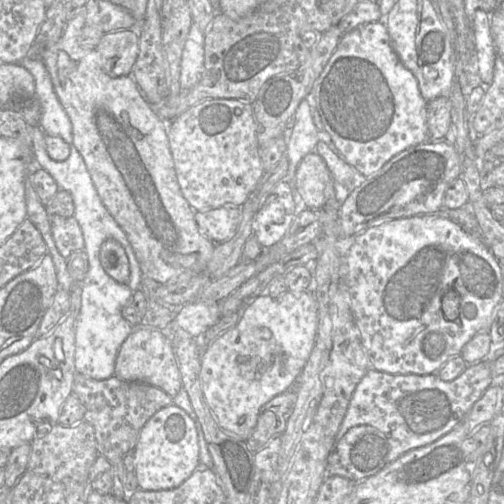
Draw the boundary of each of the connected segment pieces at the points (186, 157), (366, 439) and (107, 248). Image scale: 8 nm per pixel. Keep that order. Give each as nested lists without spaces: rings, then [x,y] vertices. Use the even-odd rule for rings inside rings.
[[[234,99],[205,100],[168,122],[167,137],[181,192],[195,212],[226,205],[241,207],[264,174],[253,109],[248,103]]]
[[[484,359],[477,363],[468,364],[464,371],[452,381],[443,381],[437,374],[427,374],[427,375],[417,375],[417,374],[407,374],[407,375],[395,375],[386,372],[380,372],[373,368],[370,368],[362,379],[357,384],[352,397],[350,399],[347,411],[343,418],[343,421],[340,425],[339,431],[336,435],[334,445],[331,449],[331,452],[327,458],[326,472],[327,475],[338,475],[348,480],[357,483],[361,480],[364,480],[377,472],[379,472],[387,464],[395,461],[397,458],[403,454],[419,448],[426,446],[438,440],[440,437],[444,436],[452,429],[454,429],[458,424],[462,422],[466,414],[470,411],[473,404],[482,396],[488,387],[494,381],[494,377],[491,374],[490,365],[487,359]]]
[[[114,239],[105,240],[99,252],[104,271],[120,284],[129,285],[130,267],[124,248]]]

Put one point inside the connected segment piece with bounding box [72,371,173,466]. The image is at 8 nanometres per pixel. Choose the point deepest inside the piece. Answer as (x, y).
(117, 410)

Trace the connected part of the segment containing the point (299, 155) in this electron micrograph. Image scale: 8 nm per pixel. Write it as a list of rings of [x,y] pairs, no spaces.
[[[306,99],[299,104],[294,118],[295,124],[286,144],[289,168],[285,181],[291,187],[295,187],[294,179],[299,163],[307,154],[315,151],[319,142],[317,130],[313,124]]]

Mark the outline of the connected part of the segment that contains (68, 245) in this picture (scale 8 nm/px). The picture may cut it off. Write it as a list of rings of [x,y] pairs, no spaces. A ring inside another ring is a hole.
[[[52,217],[51,231],[55,245],[64,259],[84,250],[84,237],[80,225],[74,217]]]

